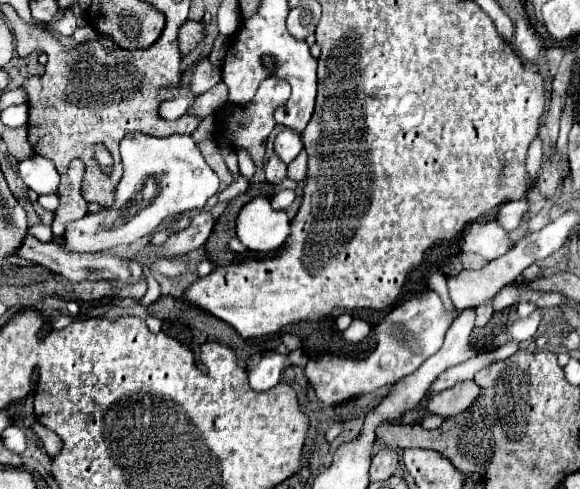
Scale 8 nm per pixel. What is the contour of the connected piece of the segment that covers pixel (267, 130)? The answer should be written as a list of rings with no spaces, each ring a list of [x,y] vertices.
[[[277,78],[263,80],[261,86],[259,86],[259,90],[257,90],[257,96],[255,96],[255,100],[251,104],[245,104],[245,108],[237,106],[231,116],[217,120],[217,134],[219,134],[221,142],[229,144],[229,138],[231,138],[231,142],[235,142],[237,146],[243,146],[251,154],[253,162],[257,166],[261,166],[263,160],[265,160],[263,142],[271,134],[271,130],[275,126],[273,112],[275,112],[277,106],[281,106],[289,98],[289,94],[291,94],[291,86],[285,80],[277,80]]]

